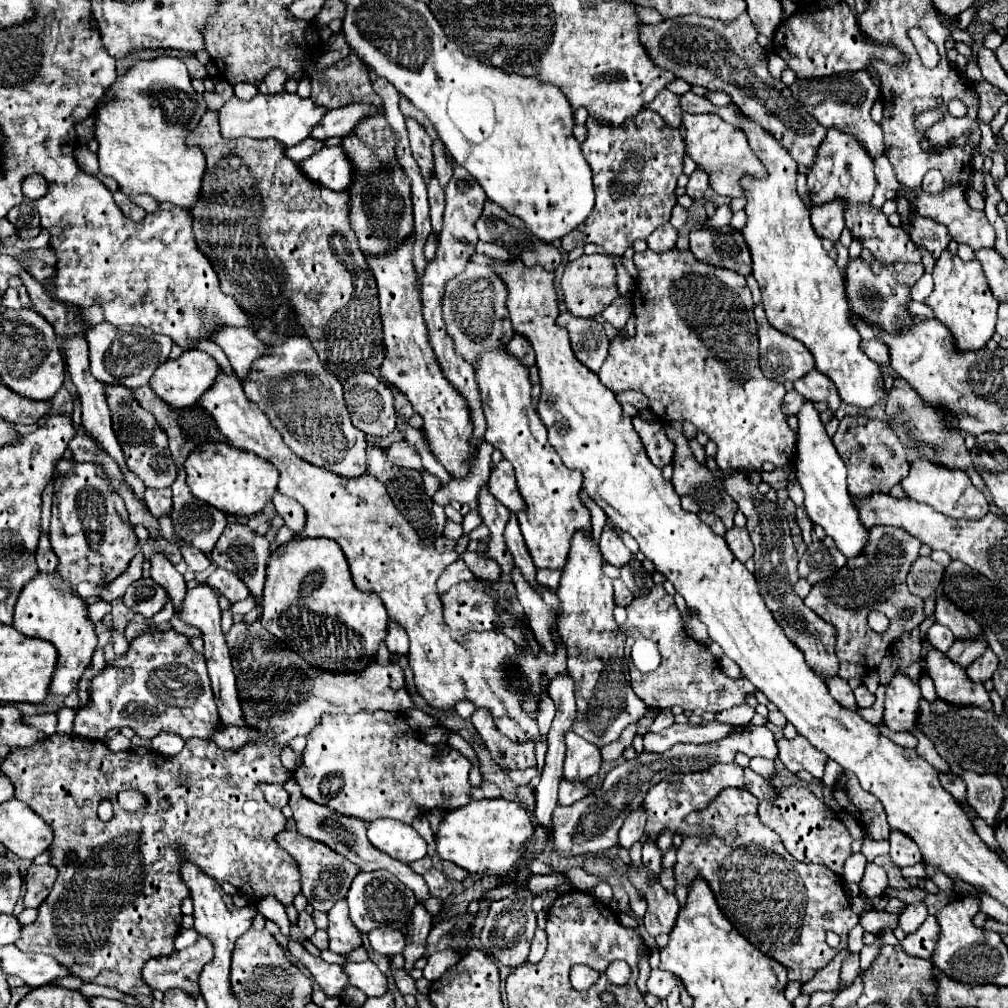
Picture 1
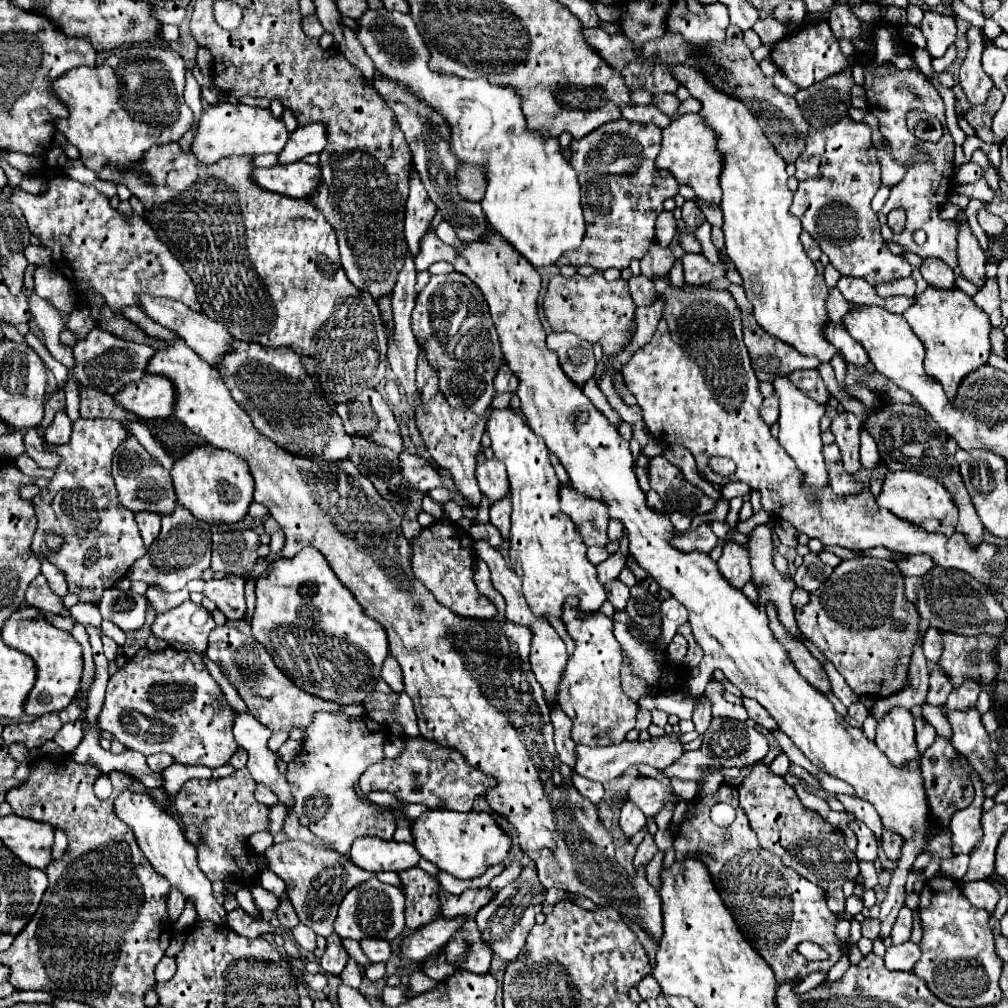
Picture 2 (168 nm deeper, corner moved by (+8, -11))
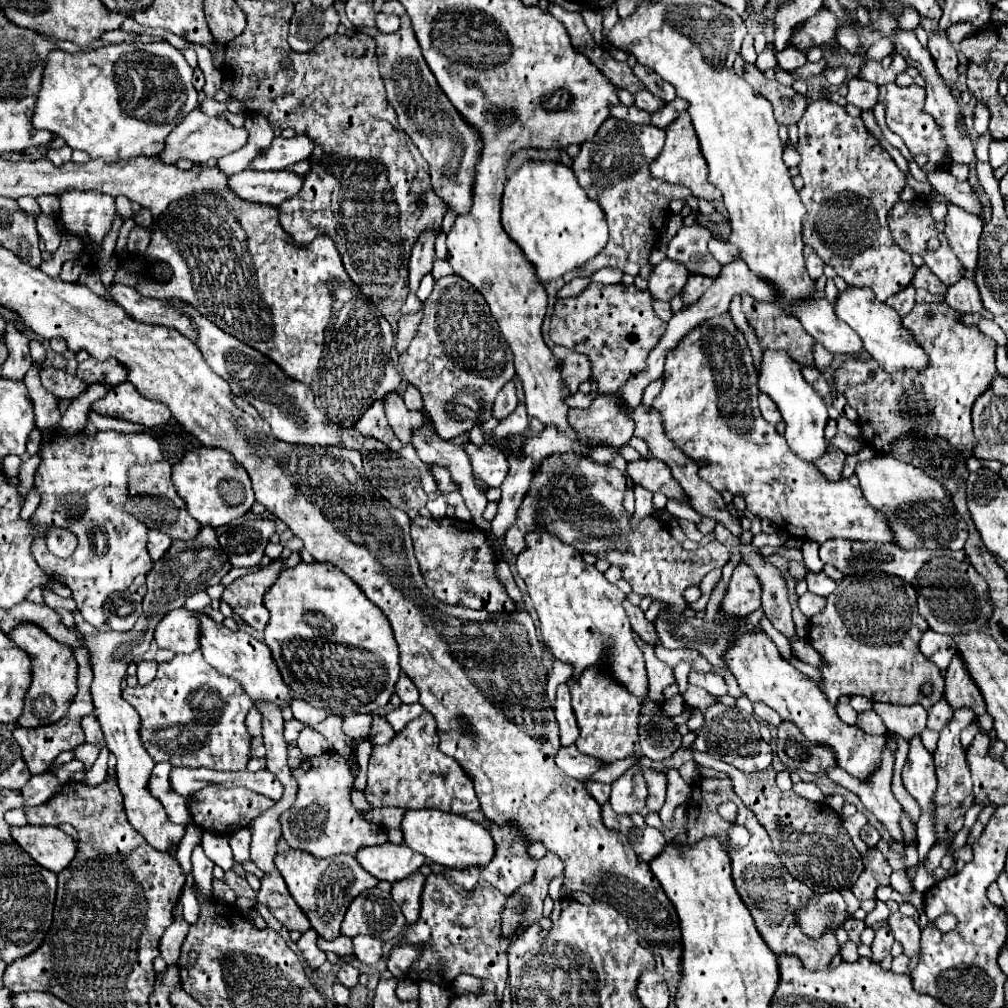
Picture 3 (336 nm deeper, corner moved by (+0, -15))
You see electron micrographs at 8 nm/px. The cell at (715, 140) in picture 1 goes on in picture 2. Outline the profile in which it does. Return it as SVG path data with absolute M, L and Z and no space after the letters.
M680 115L672 119L670 127L662 131L662 149L656 157L658 167L670 171L680 185L694 189L696 199L708 205L720 205L722 187L720 173L724 167L724 153L718 149L718 135L706 125L702 115Z

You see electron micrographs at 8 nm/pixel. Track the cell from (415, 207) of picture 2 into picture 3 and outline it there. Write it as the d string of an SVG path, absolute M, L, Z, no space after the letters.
M426 231L426 235L422 235L422 239L414 245L412 257L410 257L408 287L412 293L416 293L422 277L432 271L434 259L436 259L436 255L434 255L434 233Z

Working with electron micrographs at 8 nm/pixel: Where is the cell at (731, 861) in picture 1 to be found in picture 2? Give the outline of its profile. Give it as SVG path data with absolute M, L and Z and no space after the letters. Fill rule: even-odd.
M722 787L718 793L716 801L726 801L730 805L734 805L734 809L738 811L736 821L728 827L722 829L718 825L714 825L710 821L710 807L712 807L712 797L698 797L694 799L694 807L696 807L696 817L690 821L684 821L676 833L674 839L674 851L676 851L676 861L684 861L686 857L698 857L710 871L712 879L714 879L714 887L720 893L726 909L730 911L730 915L734 917L734 921L738 923L742 935L746 937L746 941L762 955L762 959L772 967L772 971L776 973L776 981L778 985L782 983L798 983L802 981L806 975L814 973L814 971L828 971L842 955L840 951L840 943L838 937L834 933L838 917L828 909L826 905L826 893L810 883L808 879L804 879L802 875L798 875L796 871L792 871L790 867L786 867L782 863L780 857L766 857L768 851L764 851L758 841L756 841L756 833L750 829L746 813L742 807L738 807L738 791L734 787ZM800 941L812 941L816 945L820 945L824 951L828 951L828 959L826 961L810 961L804 955L800 955L796 951L796 945Z

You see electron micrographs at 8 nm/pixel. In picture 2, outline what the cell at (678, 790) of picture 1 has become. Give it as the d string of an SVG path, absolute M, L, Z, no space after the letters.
M640 777L630 787L628 797L648 819L654 819L660 813L660 809L672 797L676 797L676 791L672 789L672 785L664 785L656 779L650 779L650 777Z

